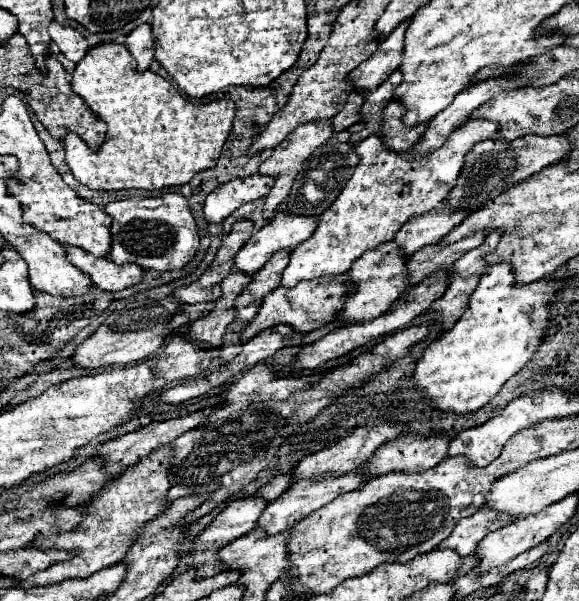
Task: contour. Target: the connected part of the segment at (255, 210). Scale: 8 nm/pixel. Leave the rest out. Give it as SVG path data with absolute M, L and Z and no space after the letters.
M262 198L262 200L254 200L252 204L244 204L244 206L240 206L232 216L228 216L228 218L222 222L222 226L224 226L224 234L230 232L230 228L232 228L234 222L244 220L244 218L252 220L256 228L266 226L270 220L264 220L264 216L262 216L262 206L264 206L264 198Z

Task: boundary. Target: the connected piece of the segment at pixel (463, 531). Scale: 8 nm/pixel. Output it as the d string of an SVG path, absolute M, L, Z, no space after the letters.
M486 508L478 510L476 514L462 518L448 540L444 540L444 544L438 546L438 550L444 548L452 548L456 550L460 556L468 556L476 552L476 544L488 534L494 532L496 528L502 528L504 524L510 524L512 516L500 516L498 512L488 512Z

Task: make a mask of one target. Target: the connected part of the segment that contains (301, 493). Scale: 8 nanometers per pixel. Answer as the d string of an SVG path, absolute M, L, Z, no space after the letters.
M348 472L344 476L328 476L328 480L300 480L300 482L294 482L288 492L284 492L278 500L270 502L266 506L266 510L262 512L260 520L258 520L258 528L266 530L270 536L278 534L278 532L284 532L288 530L292 524L298 524L300 520L304 520L304 516L316 512L318 508L322 508L324 504L332 502L334 498L338 498L340 494L346 494L346 492L352 492L356 488L360 488L364 484L362 480L364 476L360 476L360 472Z

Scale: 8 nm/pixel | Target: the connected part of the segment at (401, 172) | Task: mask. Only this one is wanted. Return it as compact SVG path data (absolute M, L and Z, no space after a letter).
M482 118L470 120L452 132L444 146L432 152L432 156L396 154L384 146L380 136L378 132L356 144L360 166L354 170L336 202L318 218L316 232L292 250L290 262L282 274L282 286L290 288L302 280L346 274L350 264L366 250L374 250L382 242L392 240L410 216L436 208L456 186L456 176L460 176L460 168L464 168L466 152L470 152L476 142L498 138L498 124Z

